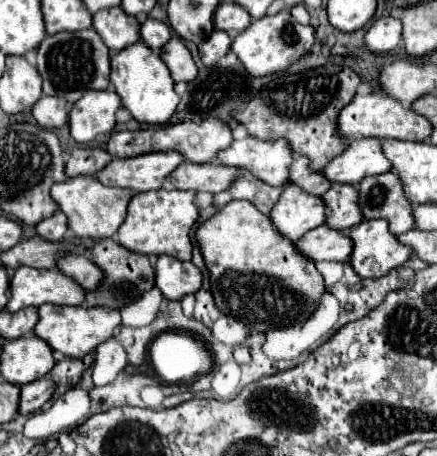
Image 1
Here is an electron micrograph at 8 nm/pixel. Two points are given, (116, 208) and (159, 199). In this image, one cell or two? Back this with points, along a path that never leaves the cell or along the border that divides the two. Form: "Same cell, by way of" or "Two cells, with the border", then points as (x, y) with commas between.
Two cells, with the border (117, 234), (118, 228), (120, 228), (120, 226), (124, 223), (124, 220), (126, 219), (128, 202), (130, 201), (130, 198), (132, 198), (133, 193)

